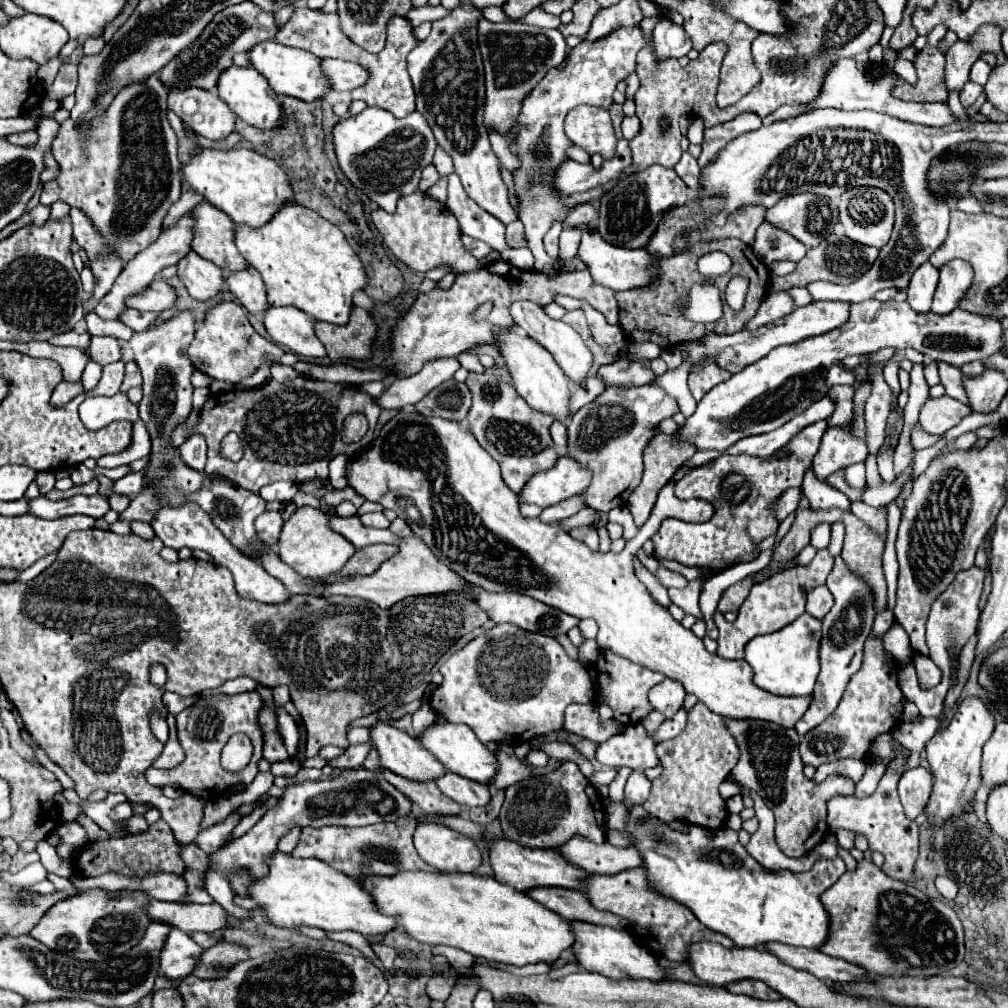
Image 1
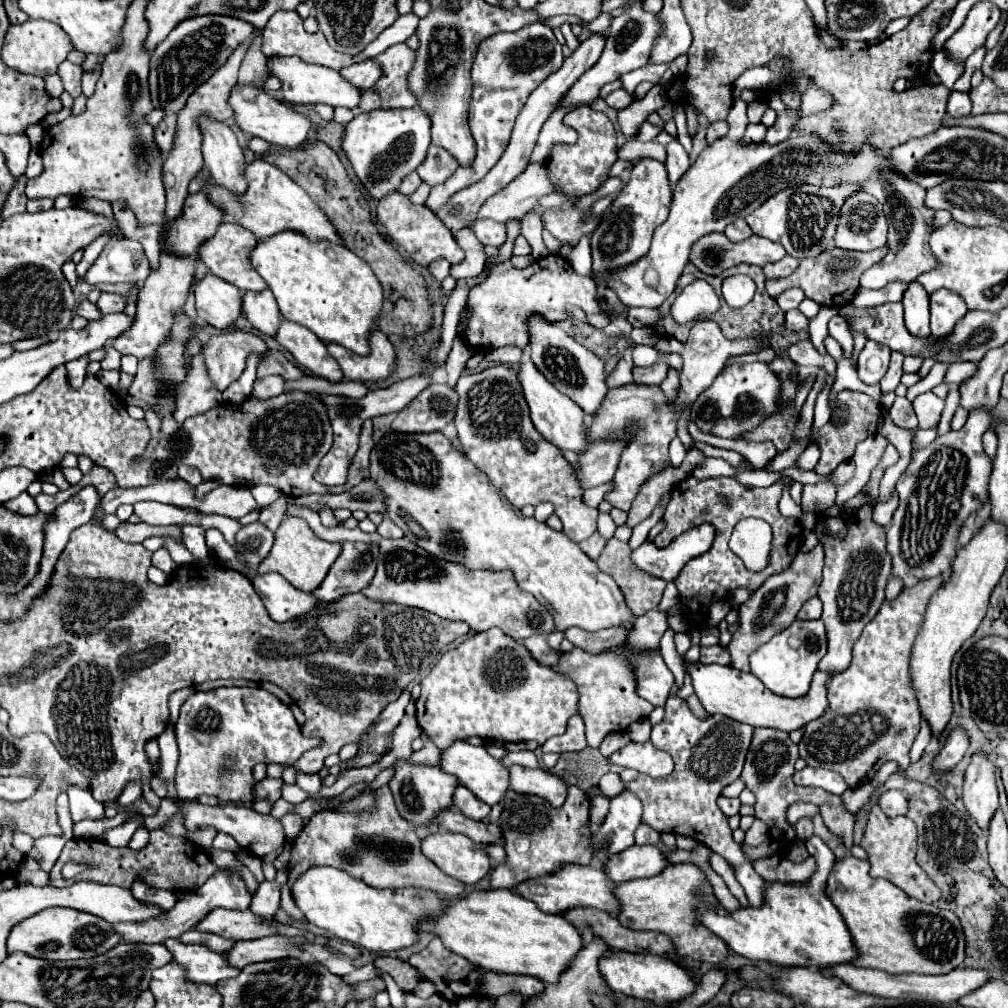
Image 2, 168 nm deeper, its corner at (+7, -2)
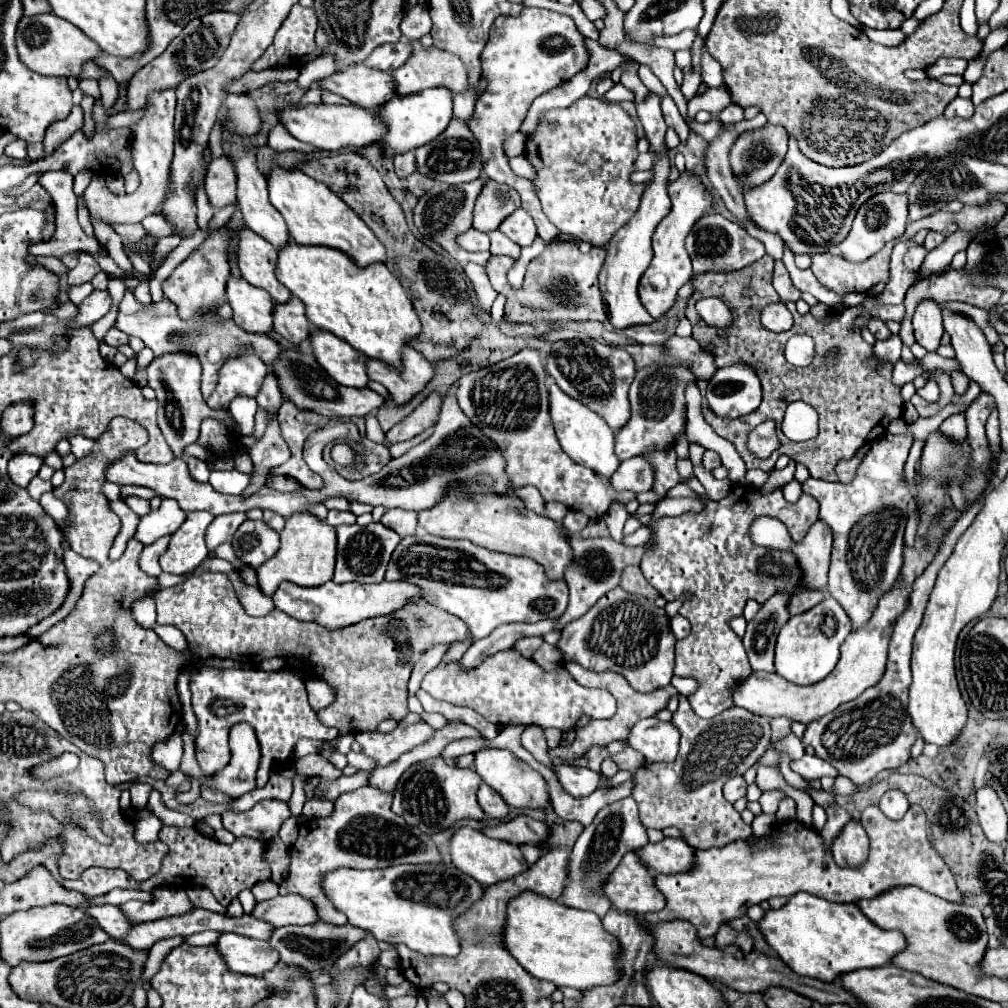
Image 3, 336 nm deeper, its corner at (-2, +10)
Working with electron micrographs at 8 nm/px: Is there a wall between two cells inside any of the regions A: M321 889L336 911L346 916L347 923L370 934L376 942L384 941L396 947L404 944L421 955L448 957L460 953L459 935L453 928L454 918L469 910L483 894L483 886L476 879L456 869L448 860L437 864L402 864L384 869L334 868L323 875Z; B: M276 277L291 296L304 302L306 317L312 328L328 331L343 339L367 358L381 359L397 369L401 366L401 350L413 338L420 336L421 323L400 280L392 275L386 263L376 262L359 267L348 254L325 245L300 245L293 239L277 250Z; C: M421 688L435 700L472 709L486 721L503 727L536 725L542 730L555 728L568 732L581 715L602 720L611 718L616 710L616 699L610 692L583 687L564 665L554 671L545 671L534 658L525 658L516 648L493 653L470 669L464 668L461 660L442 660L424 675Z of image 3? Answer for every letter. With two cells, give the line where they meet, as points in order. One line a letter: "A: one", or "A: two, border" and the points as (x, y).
A: one
B: one
C: one

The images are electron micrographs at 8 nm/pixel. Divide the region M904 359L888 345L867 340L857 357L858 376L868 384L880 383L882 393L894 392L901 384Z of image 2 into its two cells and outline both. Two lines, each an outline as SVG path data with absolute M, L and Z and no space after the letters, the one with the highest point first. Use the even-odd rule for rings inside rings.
M867 340L857 357L858 376L868 384L880 383L889 367L892 350L888 345Z
M892 352L890 356L889 367L885 373L884 378L880 381L880 388L882 393L895 391L895 388L901 384L901 378L904 374L903 361L905 356L898 352Z

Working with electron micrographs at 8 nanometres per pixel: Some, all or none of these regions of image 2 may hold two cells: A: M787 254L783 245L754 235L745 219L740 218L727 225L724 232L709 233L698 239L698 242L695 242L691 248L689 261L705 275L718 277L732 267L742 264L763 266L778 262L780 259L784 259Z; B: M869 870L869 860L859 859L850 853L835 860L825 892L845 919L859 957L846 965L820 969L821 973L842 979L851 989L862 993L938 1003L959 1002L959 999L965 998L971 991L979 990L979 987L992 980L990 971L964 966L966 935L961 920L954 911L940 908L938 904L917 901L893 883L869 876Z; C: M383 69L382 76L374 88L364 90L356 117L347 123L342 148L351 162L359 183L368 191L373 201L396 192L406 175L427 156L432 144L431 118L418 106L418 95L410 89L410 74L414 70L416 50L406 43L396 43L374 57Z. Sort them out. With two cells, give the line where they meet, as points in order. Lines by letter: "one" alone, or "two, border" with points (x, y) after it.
A: two, border (724, 231), (724, 234), (735, 242), (743, 240), (751, 234), (753, 235)
B: two, border (851, 964), (878, 968), (889, 974), (933, 975), (963, 966)
C: two, border (417, 106), (400, 109), (375, 108), (369, 111), (358, 111)

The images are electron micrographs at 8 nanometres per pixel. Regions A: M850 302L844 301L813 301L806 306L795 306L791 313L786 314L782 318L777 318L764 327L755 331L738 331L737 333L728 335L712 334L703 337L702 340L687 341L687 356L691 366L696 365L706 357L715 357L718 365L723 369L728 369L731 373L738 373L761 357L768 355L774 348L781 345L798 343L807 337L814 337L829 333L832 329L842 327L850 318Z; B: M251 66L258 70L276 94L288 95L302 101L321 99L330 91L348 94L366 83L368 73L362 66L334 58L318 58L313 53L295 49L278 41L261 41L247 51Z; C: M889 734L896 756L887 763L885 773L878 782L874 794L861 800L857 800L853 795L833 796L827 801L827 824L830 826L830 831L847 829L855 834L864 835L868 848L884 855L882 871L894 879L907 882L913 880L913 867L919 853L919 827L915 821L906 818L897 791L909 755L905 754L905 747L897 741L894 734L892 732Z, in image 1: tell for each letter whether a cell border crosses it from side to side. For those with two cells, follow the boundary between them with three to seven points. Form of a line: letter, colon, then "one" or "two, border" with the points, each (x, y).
A: one
B: two, border (321, 58), (320, 70), (329, 83), (331, 90)
C: one

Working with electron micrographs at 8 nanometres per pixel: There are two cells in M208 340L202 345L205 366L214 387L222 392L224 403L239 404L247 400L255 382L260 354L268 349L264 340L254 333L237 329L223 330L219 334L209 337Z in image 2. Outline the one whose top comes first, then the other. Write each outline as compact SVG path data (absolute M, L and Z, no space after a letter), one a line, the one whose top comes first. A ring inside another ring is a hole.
M237 329L223 330L208 340L202 345L205 366L220 392L240 379L251 354L263 354L268 349L261 336Z
M251 354L246 361L246 371L243 372L240 379L233 382L228 389L222 391L224 403L239 404L251 395L253 383L256 378L256 367L259 364L260 354Z

